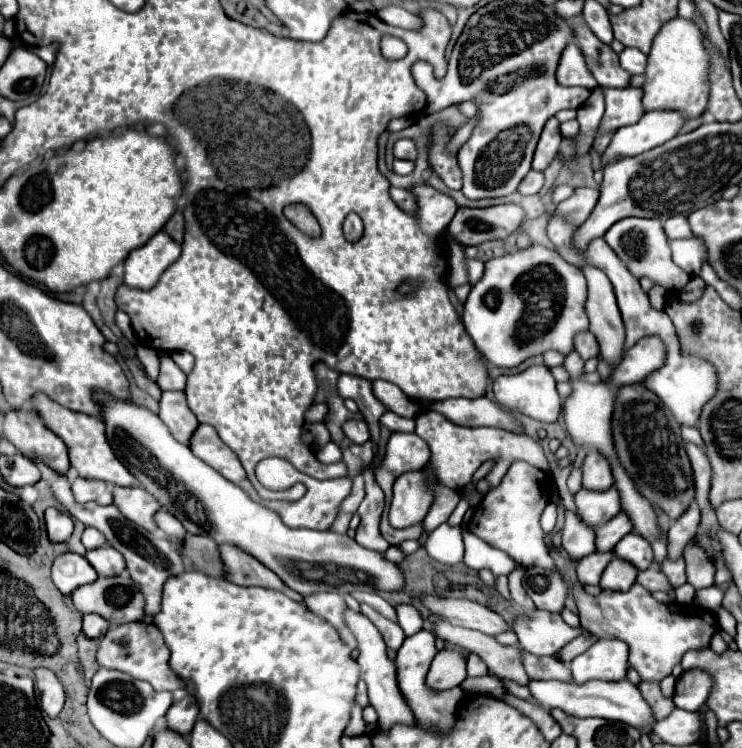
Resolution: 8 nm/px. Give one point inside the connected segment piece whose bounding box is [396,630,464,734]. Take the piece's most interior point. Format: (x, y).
(436, 711)

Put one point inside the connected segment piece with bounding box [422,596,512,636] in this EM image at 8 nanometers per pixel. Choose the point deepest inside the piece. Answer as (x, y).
(466, 613)

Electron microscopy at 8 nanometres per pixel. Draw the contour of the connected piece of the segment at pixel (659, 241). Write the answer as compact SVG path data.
M624 218L616 222L606 234L604 240L608 246L618 254L618 258L628 266L628 270L640 278L648 276L652 282L660 284L662 288L682 288L682 270L676 268L676 264L670 258L670 244L666 240L666 234L662 230L660 220L656 218Z

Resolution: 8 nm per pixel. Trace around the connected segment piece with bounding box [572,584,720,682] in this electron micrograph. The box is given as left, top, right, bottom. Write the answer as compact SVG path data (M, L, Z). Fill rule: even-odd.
M572 584L572 598L582 628L598 638L618 638L630 646L630 668L634 668L644 682L660 682L670 676L686 652L708 648L712 636L720 632L712 610L678 602L660 604L646 588L640 588L640 584L634 584L628 592L602 590L598 596L590 596L580 584Z

